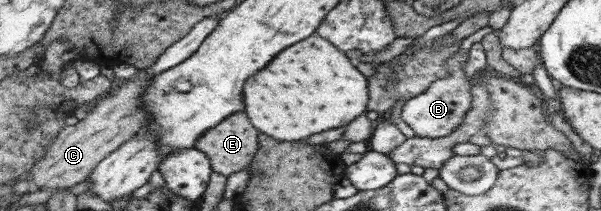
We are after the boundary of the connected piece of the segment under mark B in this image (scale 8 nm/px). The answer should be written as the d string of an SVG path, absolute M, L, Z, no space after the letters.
M485 24L485 26L476 30L474 34L470 34L470 36L466 36L460 40L460 50L458 50L456 54L452 54L452 56L444 62L445 68L449 71L449 76L443 80L433 82L424 94L418 94L418 96L410 98L410 100L403 105L400 116L402 120L413 129L416 137L446 137L446 135L452 132L454 127L458 126L458 123L462 121L462 117L470 104L470 87L472 84L467 80L461 69L464 61L467 59L467 52L470 46L475 42L480 42L481 38L489 32L497 36L499 29L491 29Z

